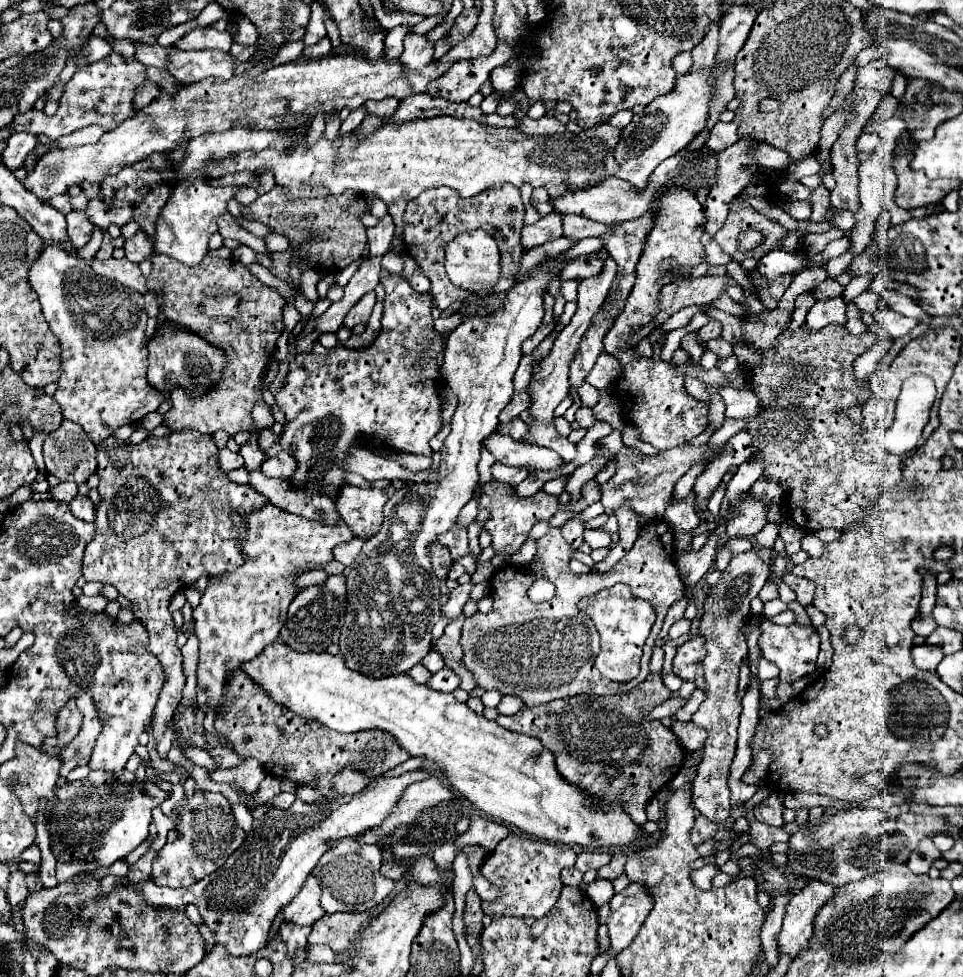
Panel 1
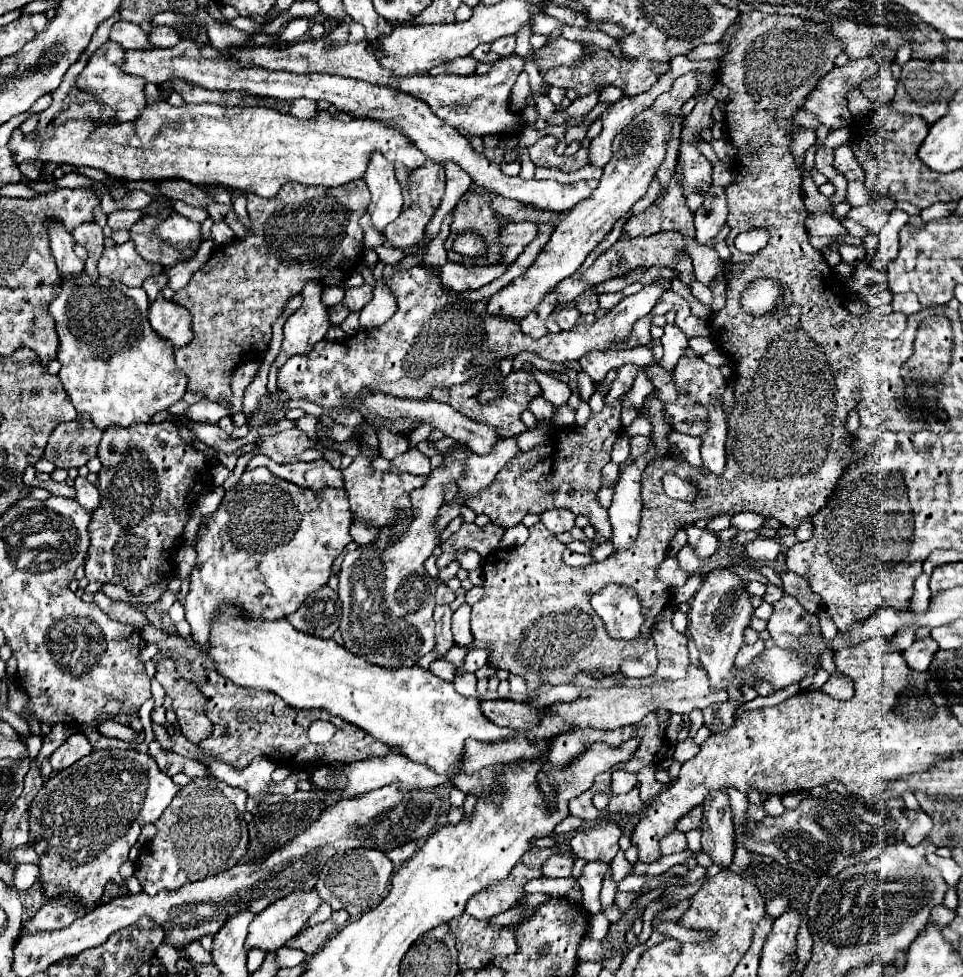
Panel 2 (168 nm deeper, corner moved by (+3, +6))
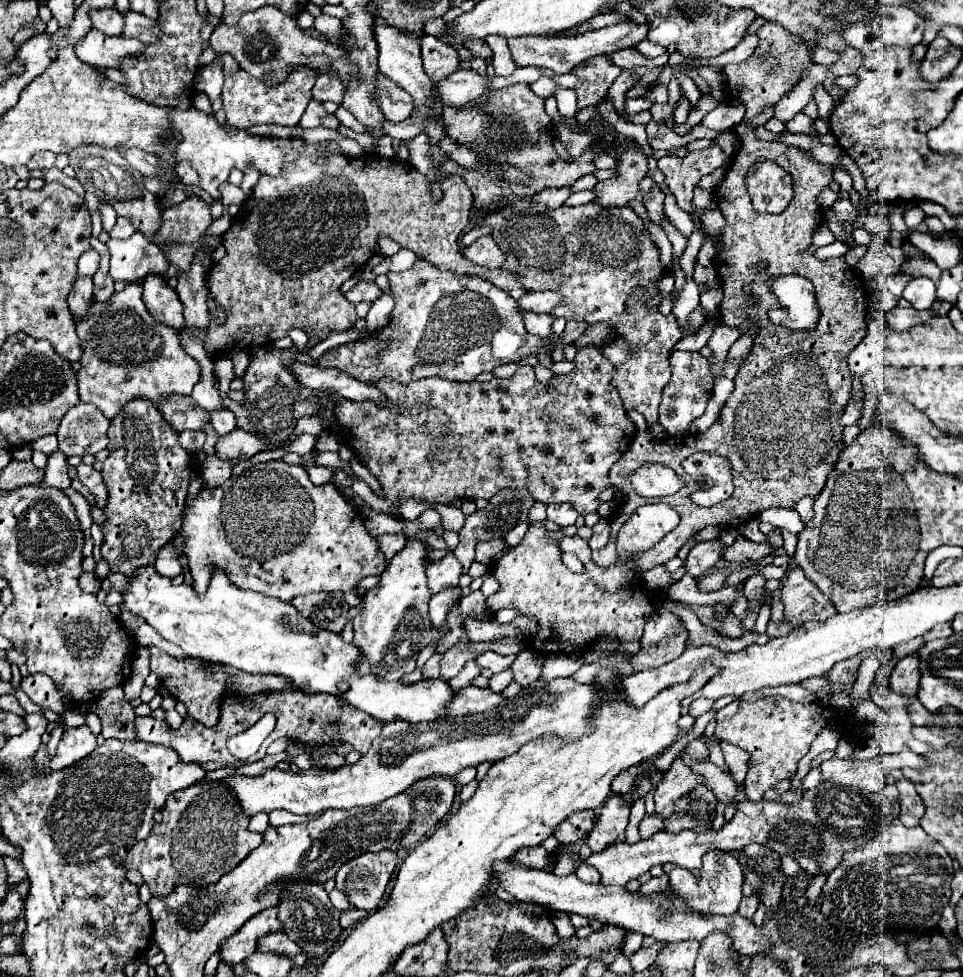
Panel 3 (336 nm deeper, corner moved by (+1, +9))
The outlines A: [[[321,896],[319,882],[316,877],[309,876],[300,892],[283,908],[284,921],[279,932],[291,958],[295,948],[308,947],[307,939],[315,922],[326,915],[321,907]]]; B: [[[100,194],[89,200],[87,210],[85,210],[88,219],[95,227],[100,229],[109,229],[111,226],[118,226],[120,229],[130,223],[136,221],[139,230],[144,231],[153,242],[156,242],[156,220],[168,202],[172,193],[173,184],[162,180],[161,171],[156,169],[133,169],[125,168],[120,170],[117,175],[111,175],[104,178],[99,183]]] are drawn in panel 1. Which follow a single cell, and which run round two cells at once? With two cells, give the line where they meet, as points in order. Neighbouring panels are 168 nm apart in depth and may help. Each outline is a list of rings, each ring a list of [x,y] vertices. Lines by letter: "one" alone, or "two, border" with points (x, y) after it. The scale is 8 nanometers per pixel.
A: two, border (284, 920), (298, 924), (312, 927)
B: one

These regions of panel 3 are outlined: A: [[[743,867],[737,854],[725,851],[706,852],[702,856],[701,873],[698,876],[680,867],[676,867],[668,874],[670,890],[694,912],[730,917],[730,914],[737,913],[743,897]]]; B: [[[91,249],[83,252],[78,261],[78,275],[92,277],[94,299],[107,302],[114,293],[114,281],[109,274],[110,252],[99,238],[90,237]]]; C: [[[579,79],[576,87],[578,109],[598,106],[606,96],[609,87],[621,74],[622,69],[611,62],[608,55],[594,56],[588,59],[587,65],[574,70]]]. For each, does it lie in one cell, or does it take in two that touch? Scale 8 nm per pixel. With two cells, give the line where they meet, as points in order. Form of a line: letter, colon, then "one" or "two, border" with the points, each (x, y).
A: one
B: two, border (92, 246), (99, 254), (98, 266), (92, 277)
C: one

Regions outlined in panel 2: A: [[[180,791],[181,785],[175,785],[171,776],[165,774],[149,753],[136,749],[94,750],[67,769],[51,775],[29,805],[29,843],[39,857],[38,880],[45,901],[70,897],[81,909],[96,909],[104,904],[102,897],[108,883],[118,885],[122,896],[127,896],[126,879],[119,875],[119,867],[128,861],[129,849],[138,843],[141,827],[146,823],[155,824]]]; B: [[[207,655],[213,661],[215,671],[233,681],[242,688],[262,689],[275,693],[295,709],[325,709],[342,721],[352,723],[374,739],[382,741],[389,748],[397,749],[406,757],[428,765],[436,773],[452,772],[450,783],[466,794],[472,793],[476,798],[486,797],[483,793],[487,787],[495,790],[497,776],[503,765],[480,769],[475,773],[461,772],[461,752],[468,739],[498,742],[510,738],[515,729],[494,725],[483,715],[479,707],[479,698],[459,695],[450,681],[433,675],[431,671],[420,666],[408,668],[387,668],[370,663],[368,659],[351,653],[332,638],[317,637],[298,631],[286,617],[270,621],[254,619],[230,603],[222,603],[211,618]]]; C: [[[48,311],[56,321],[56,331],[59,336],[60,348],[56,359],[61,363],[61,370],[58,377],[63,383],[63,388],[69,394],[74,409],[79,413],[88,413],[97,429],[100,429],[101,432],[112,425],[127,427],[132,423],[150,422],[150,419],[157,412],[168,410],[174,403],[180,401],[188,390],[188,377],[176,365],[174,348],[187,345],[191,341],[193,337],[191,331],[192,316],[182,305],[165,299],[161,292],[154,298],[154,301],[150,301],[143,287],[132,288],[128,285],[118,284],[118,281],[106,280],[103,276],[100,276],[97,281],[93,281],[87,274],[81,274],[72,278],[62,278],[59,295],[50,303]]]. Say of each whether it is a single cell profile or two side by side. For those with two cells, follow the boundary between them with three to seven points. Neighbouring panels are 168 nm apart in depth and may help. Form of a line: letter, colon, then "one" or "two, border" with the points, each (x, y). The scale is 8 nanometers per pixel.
A: one
B: one
C: two, border (150, 301), (146, 311), (146, 318), (150, 326), (159, 336), (168, 340), (174, 347)

